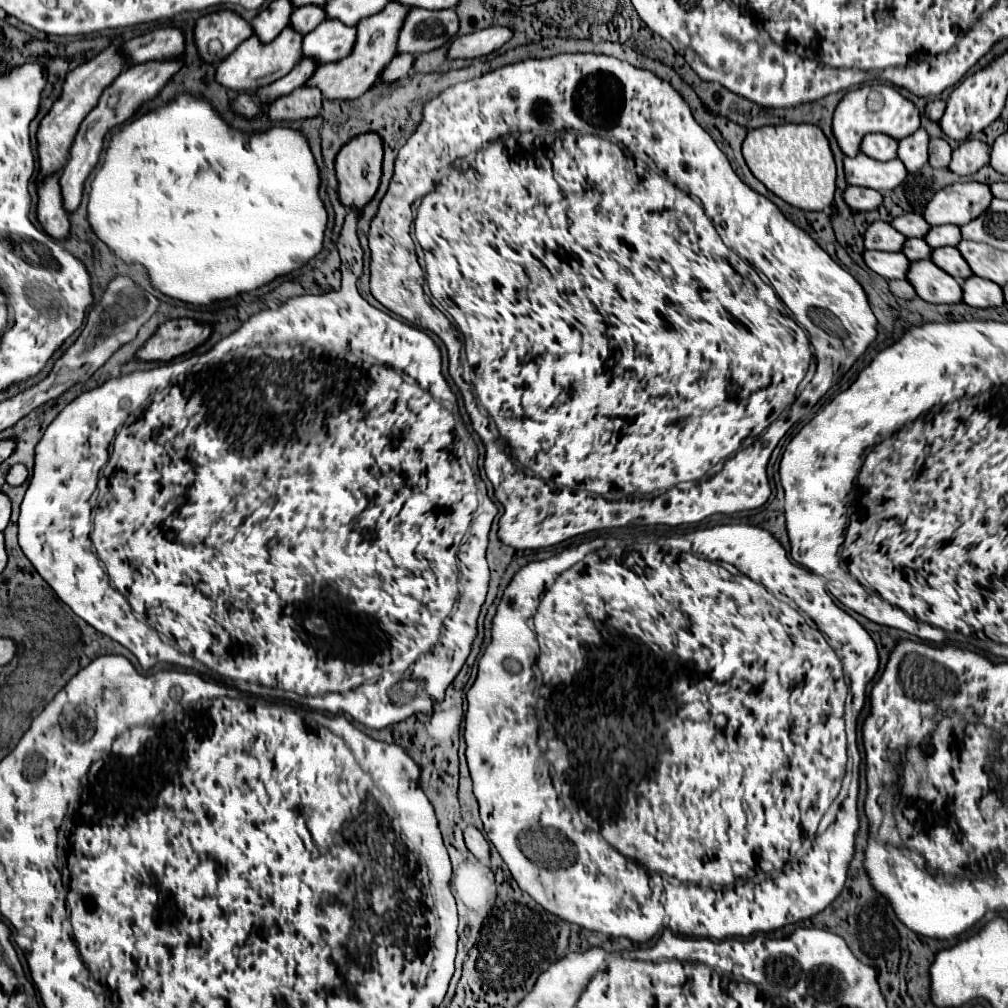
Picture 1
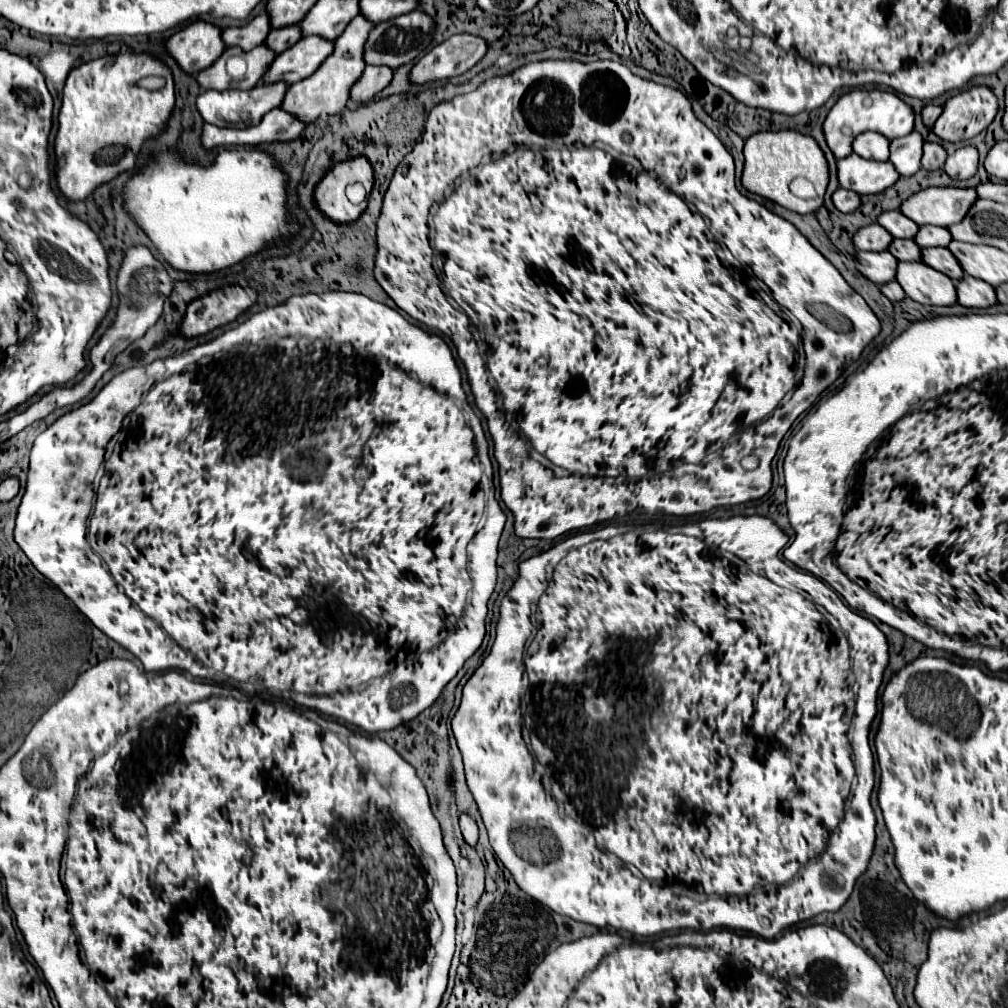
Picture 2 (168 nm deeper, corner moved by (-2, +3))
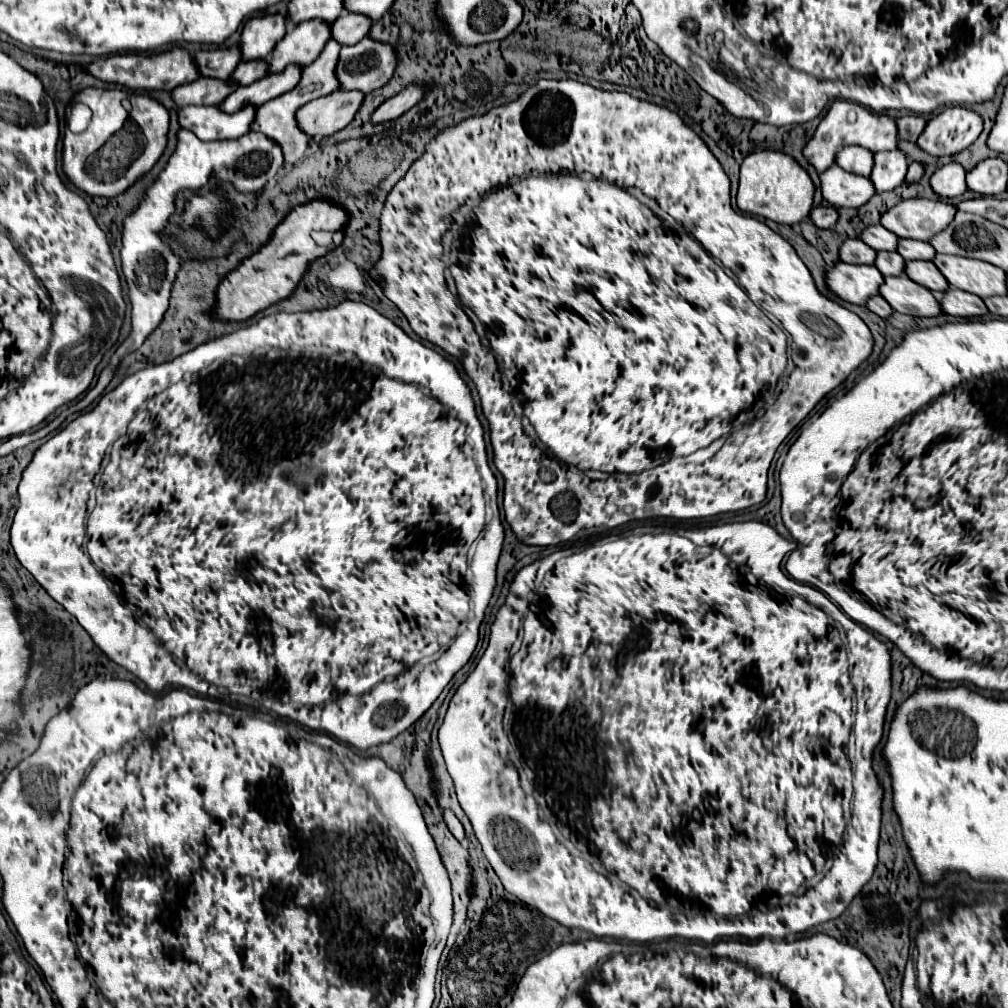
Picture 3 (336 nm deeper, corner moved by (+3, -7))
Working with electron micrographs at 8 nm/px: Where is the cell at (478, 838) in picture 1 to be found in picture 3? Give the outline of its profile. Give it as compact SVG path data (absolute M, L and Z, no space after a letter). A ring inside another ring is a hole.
M444 809L442 811L442 815L444 815L444 823L446 823L446 827L448 827L448 831L452 831L452 835L462 843L462 845L466 845L466 837L464 837L464 829L462 829L462 823L458 821L458 817L450 811L450 809Z

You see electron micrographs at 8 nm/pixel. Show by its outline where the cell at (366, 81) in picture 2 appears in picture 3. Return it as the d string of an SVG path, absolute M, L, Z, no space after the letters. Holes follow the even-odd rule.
M334 91L326 97L314 99L296 111L298 129L308 137L330 137L352 121L362 101L364 95L356 91Z

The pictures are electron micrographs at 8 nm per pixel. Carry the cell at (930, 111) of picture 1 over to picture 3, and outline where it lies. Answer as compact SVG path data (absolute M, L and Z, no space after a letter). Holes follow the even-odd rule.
M908 115L908 117L900 117L896 125L898 125L898 139L916 141L916 137L920 137L920 133L924 131L926 121L920 115Z

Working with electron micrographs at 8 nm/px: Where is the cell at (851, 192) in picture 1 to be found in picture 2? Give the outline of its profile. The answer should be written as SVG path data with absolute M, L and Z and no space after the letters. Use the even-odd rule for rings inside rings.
M837 189L833 193L833 203L841 213L851 213L861 205L861 195L853 193L849 189Z

